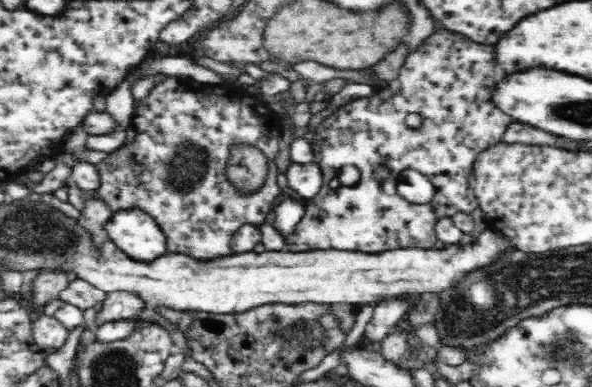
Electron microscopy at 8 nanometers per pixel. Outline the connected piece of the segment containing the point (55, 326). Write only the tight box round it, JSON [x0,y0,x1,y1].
[32,316,69,355]

